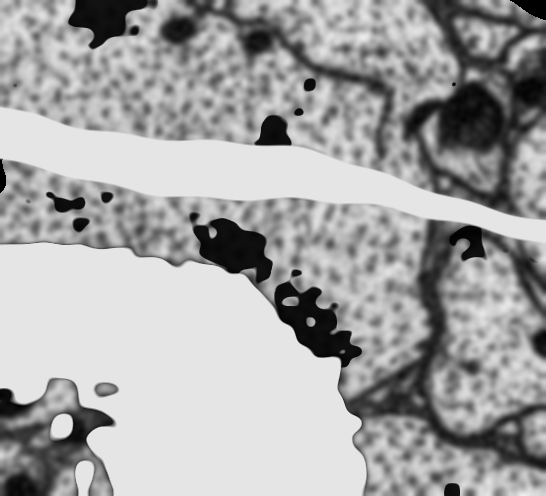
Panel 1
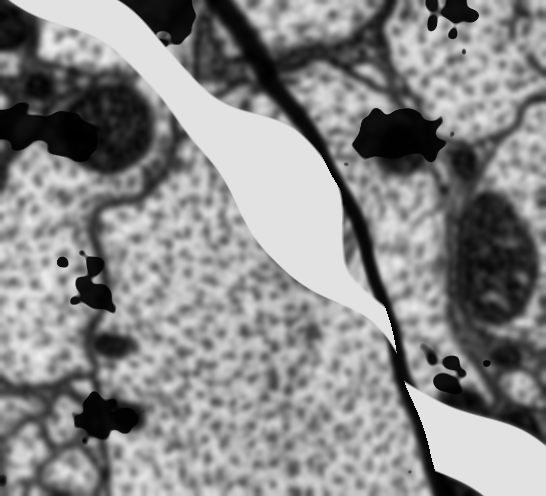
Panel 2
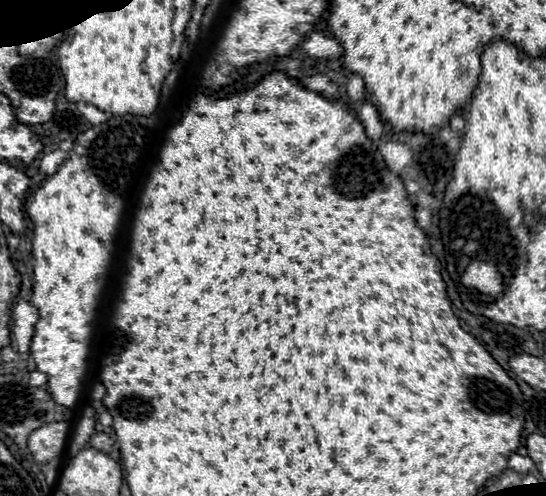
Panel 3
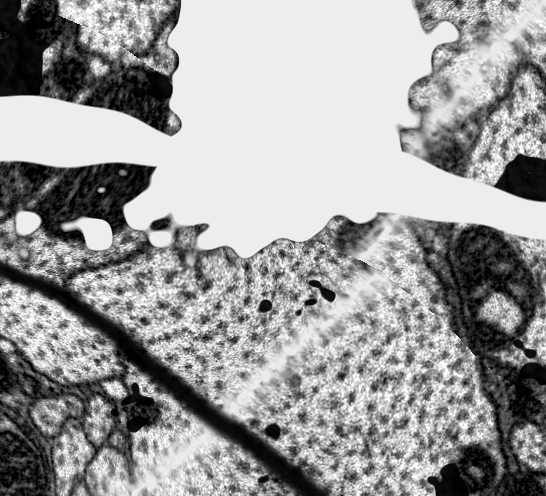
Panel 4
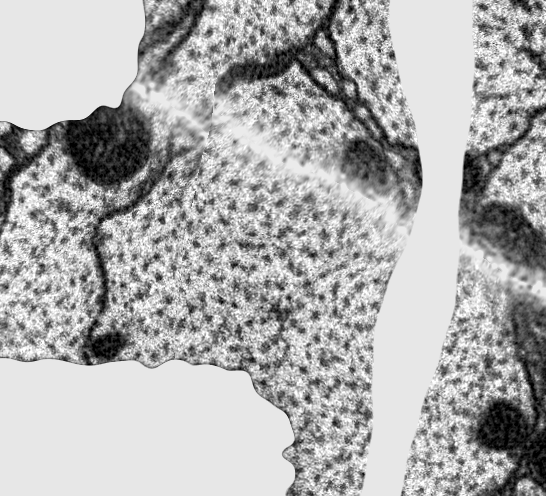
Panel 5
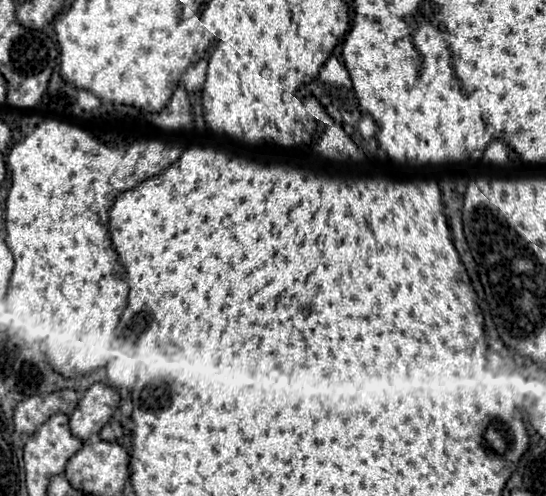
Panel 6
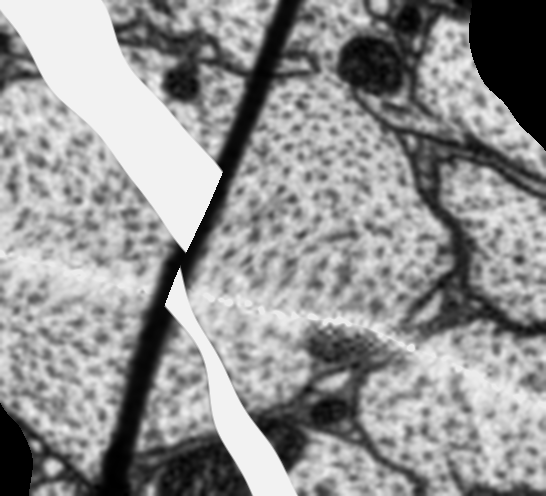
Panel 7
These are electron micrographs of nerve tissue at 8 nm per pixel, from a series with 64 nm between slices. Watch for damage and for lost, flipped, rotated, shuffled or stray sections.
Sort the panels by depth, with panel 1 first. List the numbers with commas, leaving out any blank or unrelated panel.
1, 7, 2, 5, 3, 4, 6

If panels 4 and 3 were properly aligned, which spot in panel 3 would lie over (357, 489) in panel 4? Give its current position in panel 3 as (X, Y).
(372, 403)

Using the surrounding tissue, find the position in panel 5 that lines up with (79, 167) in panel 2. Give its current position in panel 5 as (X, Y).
(83, 182)

